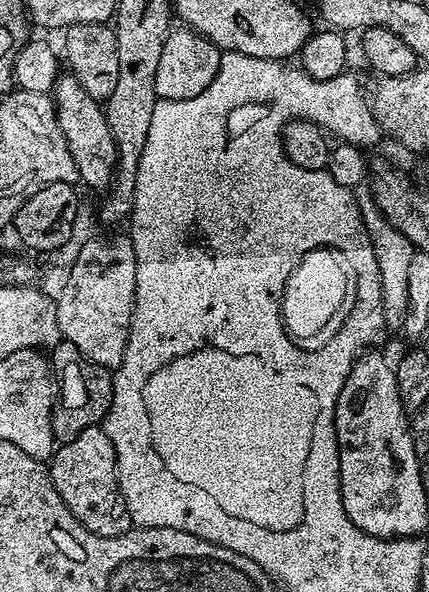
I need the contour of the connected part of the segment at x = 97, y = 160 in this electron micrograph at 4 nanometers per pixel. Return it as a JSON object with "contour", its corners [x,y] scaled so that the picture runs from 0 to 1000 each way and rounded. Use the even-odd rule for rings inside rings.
{"contour":[[[170,127],[138,128],[121,162],[135,186],[140,221],[149,221],[159,255],[168,255],[168,269],[182,284],[182,306],[210,319],[254,321],[275,282],[275,257],[261,221],[252,215],[245,182],[224,167],[214,167],[196,147],[186,147]]]}

